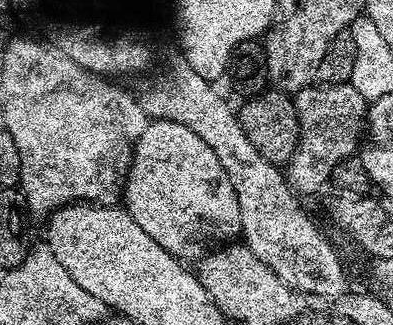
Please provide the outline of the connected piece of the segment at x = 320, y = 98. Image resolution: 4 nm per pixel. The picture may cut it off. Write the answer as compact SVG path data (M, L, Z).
M350 82L310 85L293 95L295 113L301 136L293 158L287 164L290 187L302 196L317 191L329 183L339 161L358 154L367 123L367 100Z

